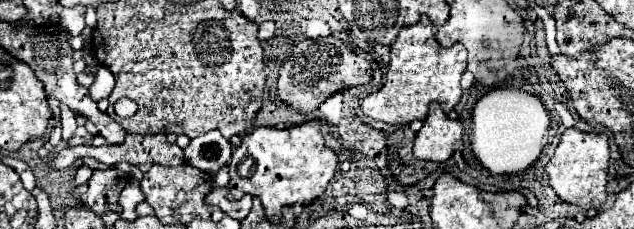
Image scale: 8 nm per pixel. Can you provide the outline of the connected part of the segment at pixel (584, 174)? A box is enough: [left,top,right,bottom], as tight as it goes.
[545,128,609,210]

